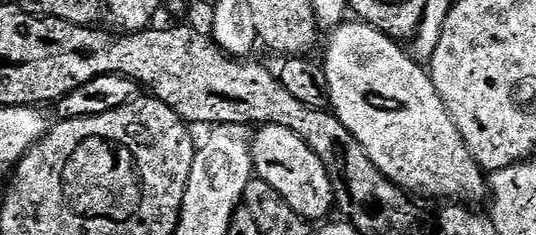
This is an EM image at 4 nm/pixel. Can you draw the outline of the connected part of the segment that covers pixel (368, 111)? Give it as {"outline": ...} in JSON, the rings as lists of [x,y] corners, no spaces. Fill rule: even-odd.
{"outline":[[[361,19],[353,20],[338,25],[329,34],[330,46],[326,49],[324,68],[330,89],[329,108],[334,116],[344,123],[344,127],[348,127],[348,131],[352,131],[352,135],[356,135],[360,147],[368,151],[368,159],[376,163],[379,171],[403,189],[423,189],[428,196],[446,197],[442,199],[450,203],[478,203],[474,201],[482,201],[485,197],[487,200],[487,174],[468,151],[429,72],[409,52],[406,54],[395,38],[375,25],[368,25]]]}

